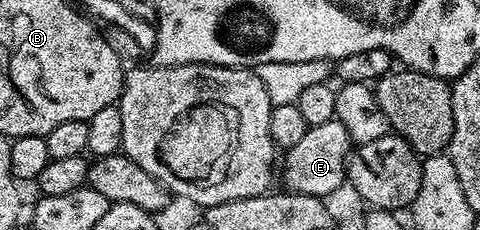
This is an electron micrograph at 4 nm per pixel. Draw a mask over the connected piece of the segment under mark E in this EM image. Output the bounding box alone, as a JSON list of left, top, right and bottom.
[280,119,352,198]

